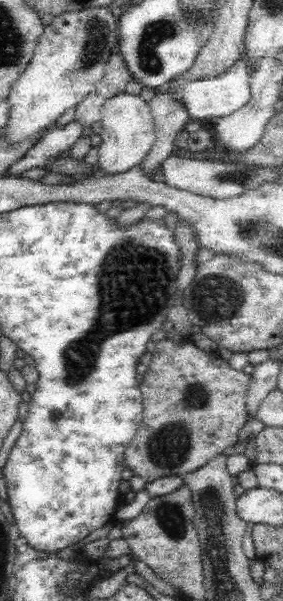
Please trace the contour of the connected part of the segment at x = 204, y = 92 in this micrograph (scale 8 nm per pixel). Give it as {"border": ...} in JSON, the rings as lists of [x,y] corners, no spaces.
{"border":[[[241,58],[235,62],[223,74],[214,78],[196,79],[195,82],[173,84],[165,93],[173,101],[179,102],[180,105],[187,110],[191,120],[200,121],[201,118],[221,118],[233,114],[247,106],[251,102],[251,90],[249,85],[250,74],[245,58]]]}

